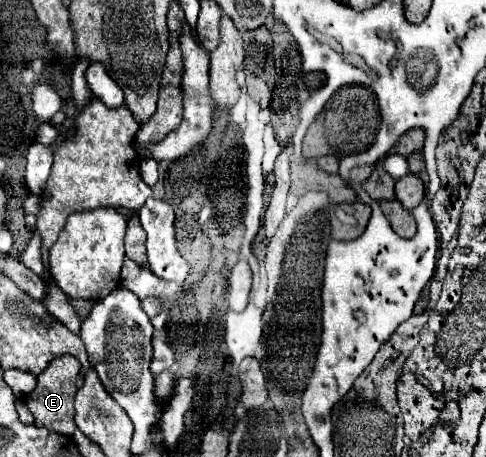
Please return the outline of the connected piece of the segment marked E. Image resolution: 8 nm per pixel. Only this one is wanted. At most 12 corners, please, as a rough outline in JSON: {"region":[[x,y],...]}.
{"region":[[54,358],[22,396],[36,426],[72,436],[80,362]]}

